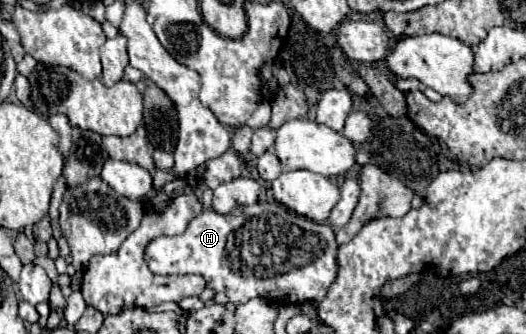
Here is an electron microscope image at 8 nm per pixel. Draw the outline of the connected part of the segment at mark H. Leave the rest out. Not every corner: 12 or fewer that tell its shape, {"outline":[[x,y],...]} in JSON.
{"outline":[[280,203],[202,211],[144,253],[234,305],[322,301],[326,223]]}

